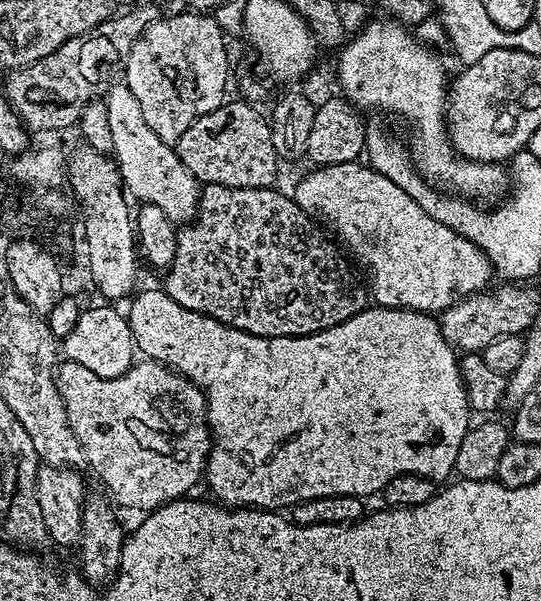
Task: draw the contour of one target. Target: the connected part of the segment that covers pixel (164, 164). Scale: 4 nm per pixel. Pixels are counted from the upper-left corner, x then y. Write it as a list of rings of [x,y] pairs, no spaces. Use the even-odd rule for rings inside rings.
[[[112,81],[105,95],[105,101],[108,108],[110,133],[113,136],[113,158],[117,163],[119,176],[123,180],[126,193],[132,199],[140,198],[138,201],[143,204],[157,205],[157,196],[161,196],[161,192],[163,192],[163,198],[171,198],[171,200],[177,198],[177,202],[179,202],[179,184],[173,186],[171,182],[194,180],[189,168],[185,168],[183,158],[168,143],[163,142],[161,136],[157,136],[157,132],[153,132],[153,128],[149,128],[149,124],[145,124],[145,116],[141,116],[141,104],[137,104],[137,96],[133,96],[126,81]]]

